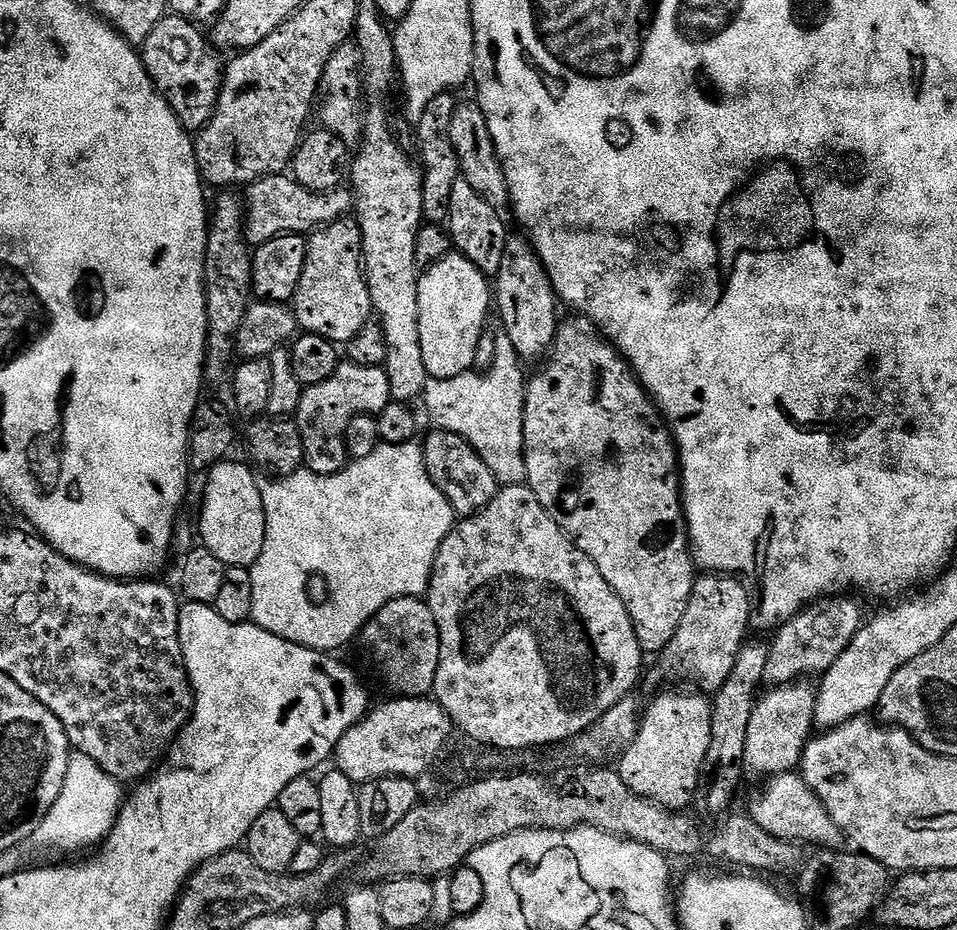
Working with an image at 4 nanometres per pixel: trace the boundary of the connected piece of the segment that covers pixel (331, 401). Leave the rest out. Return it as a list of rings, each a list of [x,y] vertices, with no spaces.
[[[342,362],[326,382],[307,385],[294,417],[302,434],[303,467],[319,476],[340,472],[350,460],[344,441],[346,426],[350,426],[355,416],[375,416],[391,403],[390,378],[383,367],[367,368]]]

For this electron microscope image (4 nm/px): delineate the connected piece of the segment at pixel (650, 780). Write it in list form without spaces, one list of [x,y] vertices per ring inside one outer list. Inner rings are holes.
[[[692,691],[664,692],[646,704],[634,742],[630,742],[619,757],[621,760],[618,771],[622,782],[626,782],[626,786],[630,786],[636,796],[652,800],[659,808],[668,808],[672,812],[687,809],[687,804],[689,807],[695,801],[702,762],[706,762],[706,750],[710,750],[712,705],[707,695]]]

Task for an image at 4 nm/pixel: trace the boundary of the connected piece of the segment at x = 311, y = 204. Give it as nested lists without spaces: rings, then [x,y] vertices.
[[[288,174],[263,176],[247,185],[246,192],[244,234],[252,246],[265,244],[279,236],[311,234],[326,224],[345,219],[354,208],[354,196],[347,187],[341,186],[329,192],[310,192]]]

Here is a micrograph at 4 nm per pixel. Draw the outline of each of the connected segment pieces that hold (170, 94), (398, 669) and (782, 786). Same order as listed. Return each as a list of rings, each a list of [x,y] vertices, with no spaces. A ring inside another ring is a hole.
[[[175,14],[165,15],[164,20],[158,22],[158,26],[154,26],[150,38],[146,38],[142,49],[144,68],[150,74],[154,86],[162,94],[170,110],[174,110],[180,125],[190,134],[199,133],[201,128],[208,125],[220,97],[220,85],[224,82],[224,73],[222,60],[220,64],[216,55],[218,55],[217,49],[210,43],[209,37],[193,21]]]
[[[418,596],[394,598],[368,621],[362,641],[372,655],[380,680],[396,698],[428,698],[433,695],[440,661],[440,635],[427,599]]]
[[[795,771],[784,772],[781,776],[771,777],[768,784],[760,792],[760,797],[752,804],[750,815],[766,834],[774,834],[774,838],[793,841],[801,846],[820,844],[821,849],[828,850],[841,843],[842,834],[838,826],[830,818],[826,806],[808,789],[802,776]]]

